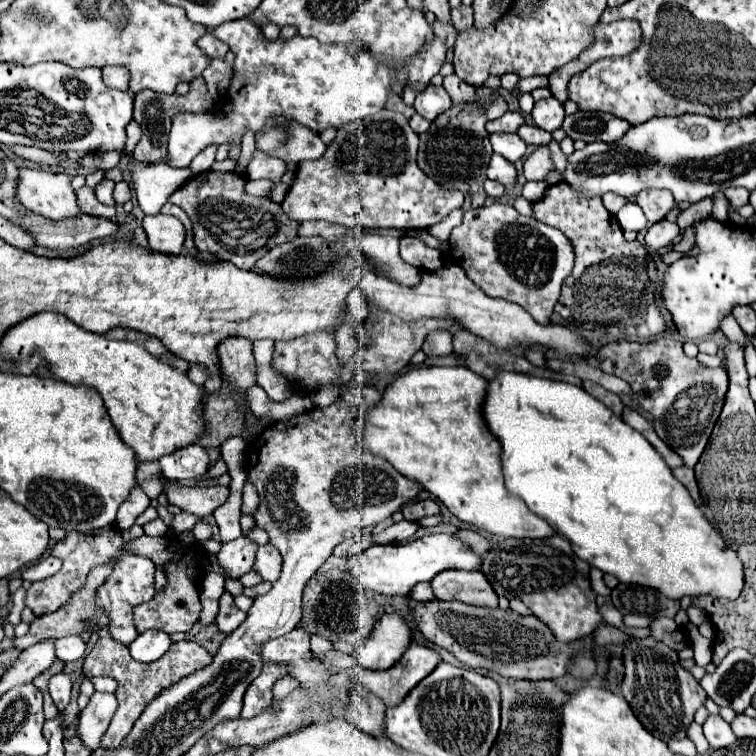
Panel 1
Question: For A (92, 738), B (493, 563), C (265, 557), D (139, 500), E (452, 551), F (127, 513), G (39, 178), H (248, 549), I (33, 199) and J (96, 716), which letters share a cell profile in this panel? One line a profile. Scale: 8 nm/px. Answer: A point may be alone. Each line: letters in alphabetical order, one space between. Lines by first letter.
A J
B
C
D F
E
G I
H

